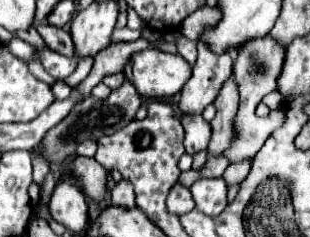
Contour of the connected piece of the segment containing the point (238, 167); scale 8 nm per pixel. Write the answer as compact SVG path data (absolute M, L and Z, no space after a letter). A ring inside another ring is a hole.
M251 161L233 163L233 165L229 165L229 167L225 169L225 175L223 175L223 179L225 179L227 187L233 187L233 185L241 183L241 179L245 179L245 175L247 175L247 171L249 171L249 163L251 163Z

